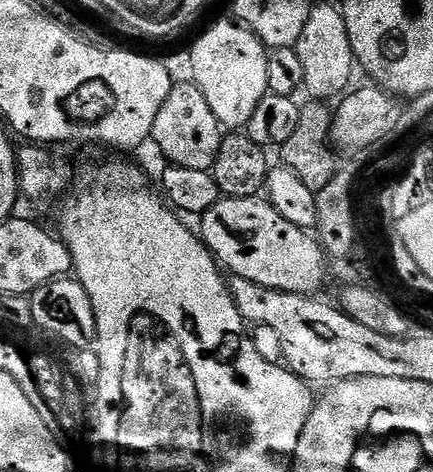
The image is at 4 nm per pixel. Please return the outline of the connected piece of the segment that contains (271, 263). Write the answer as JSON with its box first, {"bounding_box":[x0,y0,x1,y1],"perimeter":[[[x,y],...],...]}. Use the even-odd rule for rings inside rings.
{"bounding_box":[200,195,328,293],"perimeter":[[[257,195],[220,198],[208,211],[202,213],[200,223],[202,223],[202,232],[200,231],[202,243],[210,249],[214,259],[227,273],[248,278],[248,282],[256,282],[260,286],[281,292],[321,293],[318,291],[326,280],[326,263],[328,263],[322,245],[307,229],[292,226],[292,222],[288,222],[284,214],[274,209],[269,199],[259,198]]]}

